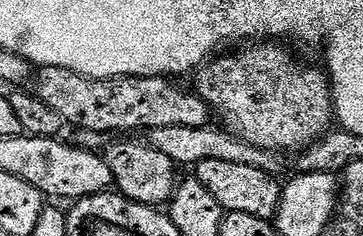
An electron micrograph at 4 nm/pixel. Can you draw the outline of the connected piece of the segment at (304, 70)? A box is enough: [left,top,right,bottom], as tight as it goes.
[194,45,334,153]

